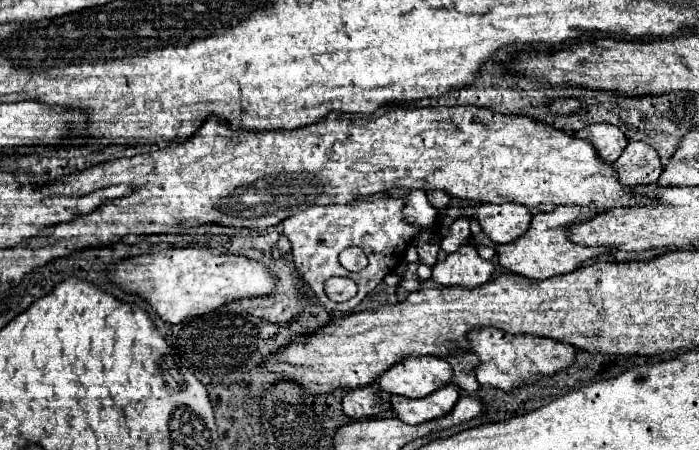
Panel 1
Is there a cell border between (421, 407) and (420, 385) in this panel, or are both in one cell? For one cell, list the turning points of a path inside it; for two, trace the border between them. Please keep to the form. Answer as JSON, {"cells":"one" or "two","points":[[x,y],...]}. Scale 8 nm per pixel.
{"cells":"two","points":[[391,395],[402,395],[406,398],[415,399],[423,398],[453,383]]}

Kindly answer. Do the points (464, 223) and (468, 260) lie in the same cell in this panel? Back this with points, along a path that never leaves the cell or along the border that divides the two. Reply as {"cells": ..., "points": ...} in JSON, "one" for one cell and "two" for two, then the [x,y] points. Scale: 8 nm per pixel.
{"cells":"two","points":[[448,255],[457,252],[460,248],[462,248],[462,246],[467,246],[469,243]]}

